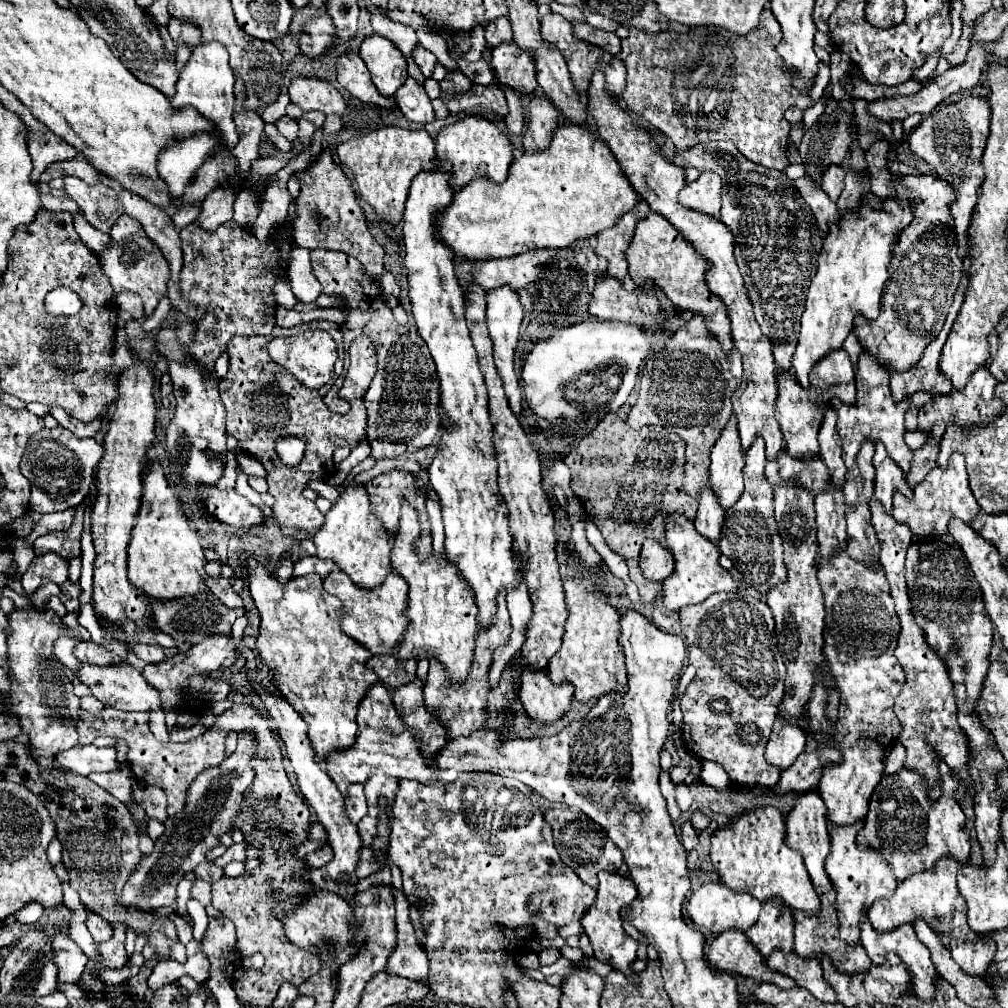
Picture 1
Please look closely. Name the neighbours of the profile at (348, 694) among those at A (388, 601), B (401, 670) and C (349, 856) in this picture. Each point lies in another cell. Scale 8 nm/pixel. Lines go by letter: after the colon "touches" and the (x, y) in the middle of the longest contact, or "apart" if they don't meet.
A: touches (340, 619)
B: touches (372, 669)
C: touches (305, 722)

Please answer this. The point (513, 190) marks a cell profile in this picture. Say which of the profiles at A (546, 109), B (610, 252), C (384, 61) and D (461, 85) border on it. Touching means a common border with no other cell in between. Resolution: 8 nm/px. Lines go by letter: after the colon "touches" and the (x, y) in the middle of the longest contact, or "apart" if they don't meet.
A: touches (548, 144)
B: touches (616, 220)
C: apart
D: apart

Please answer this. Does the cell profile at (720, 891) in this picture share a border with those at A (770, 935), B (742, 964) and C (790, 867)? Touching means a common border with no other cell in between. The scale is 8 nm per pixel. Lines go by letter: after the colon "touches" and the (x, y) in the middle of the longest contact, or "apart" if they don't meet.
A: touches (756, 920)
B: touches (730, 929)
C: touches (740, 891)

